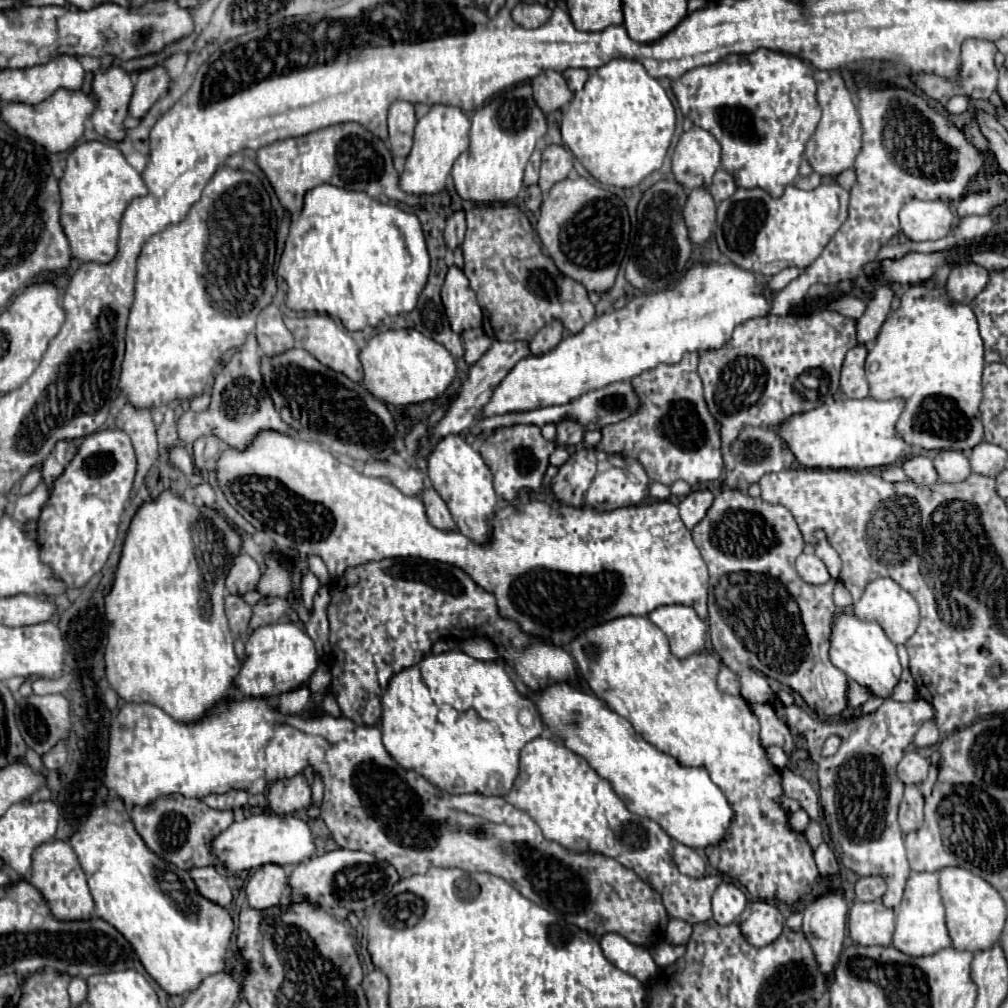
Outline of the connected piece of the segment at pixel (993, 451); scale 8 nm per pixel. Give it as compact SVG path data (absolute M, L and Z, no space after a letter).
M981 442L971 450L969 462L971 462L971 472L995 478L1007 466L1007 452L1001 446Z

